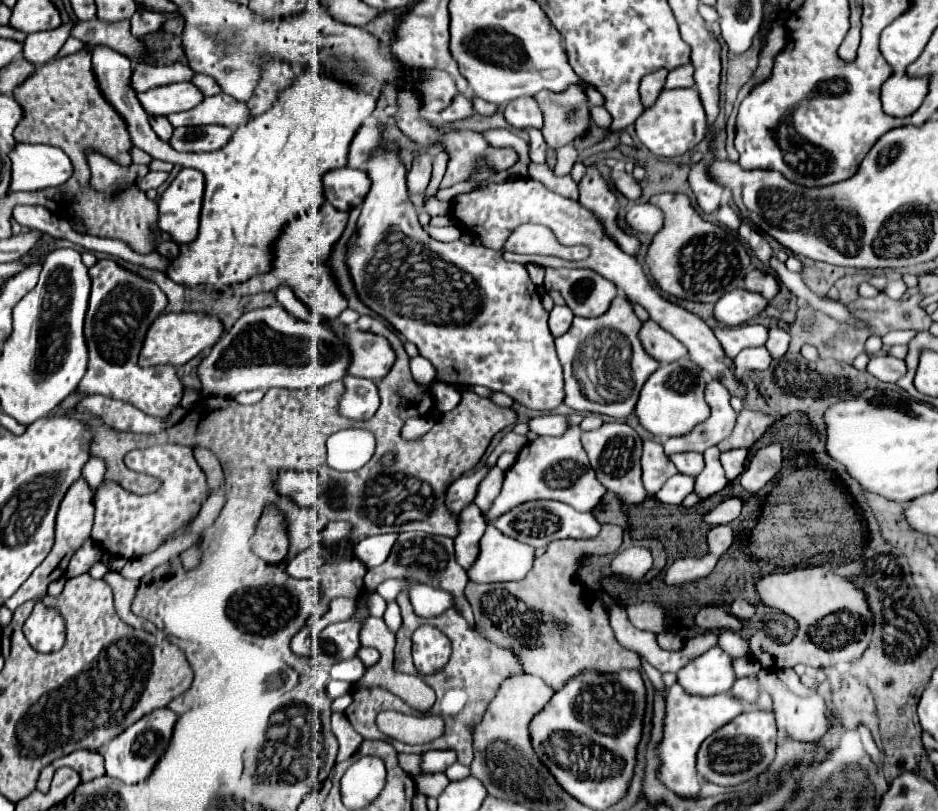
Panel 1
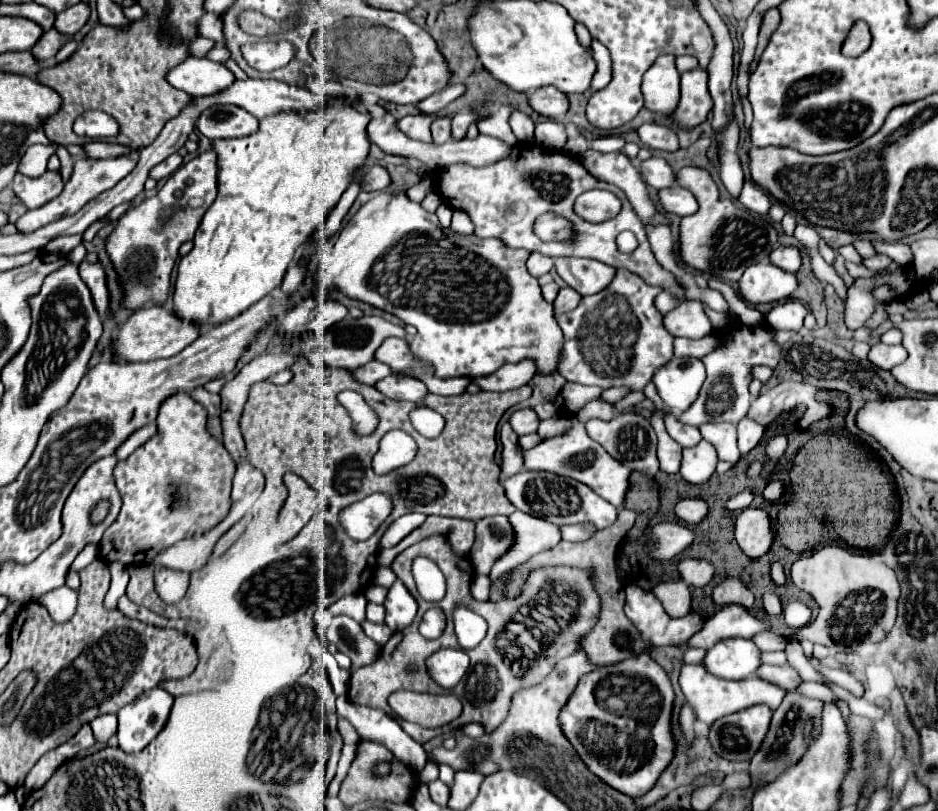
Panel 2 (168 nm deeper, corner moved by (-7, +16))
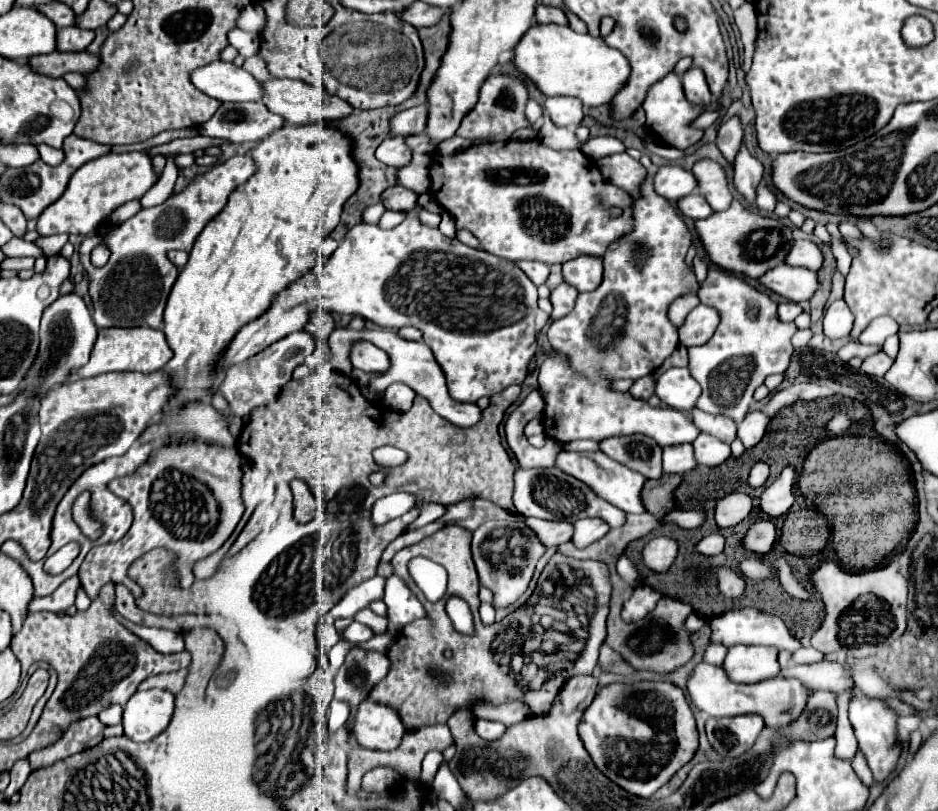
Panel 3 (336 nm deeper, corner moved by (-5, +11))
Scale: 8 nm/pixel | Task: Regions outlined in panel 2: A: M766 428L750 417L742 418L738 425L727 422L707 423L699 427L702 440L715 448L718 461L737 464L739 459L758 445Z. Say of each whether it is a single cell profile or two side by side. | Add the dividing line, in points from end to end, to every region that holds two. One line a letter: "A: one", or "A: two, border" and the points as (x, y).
A: two, border (736, 425), (736, 446), (741, 457)

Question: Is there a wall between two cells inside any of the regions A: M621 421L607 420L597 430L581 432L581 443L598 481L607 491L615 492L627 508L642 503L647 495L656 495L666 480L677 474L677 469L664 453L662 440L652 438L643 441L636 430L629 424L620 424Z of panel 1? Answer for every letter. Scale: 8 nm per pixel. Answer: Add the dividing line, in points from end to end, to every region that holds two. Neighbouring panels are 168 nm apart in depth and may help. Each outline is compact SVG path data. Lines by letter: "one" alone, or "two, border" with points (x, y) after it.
A: two, border (643, 441), (640, 456), (640, 479), (647, 494)

